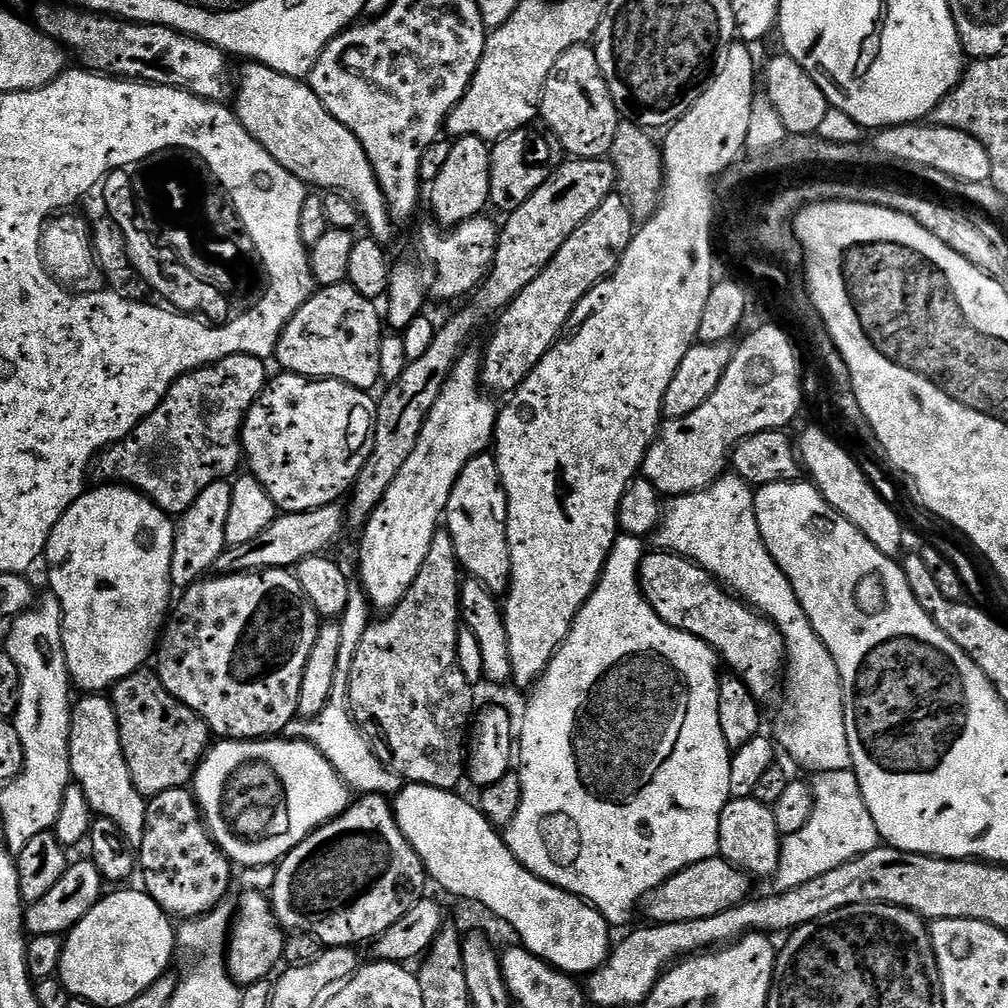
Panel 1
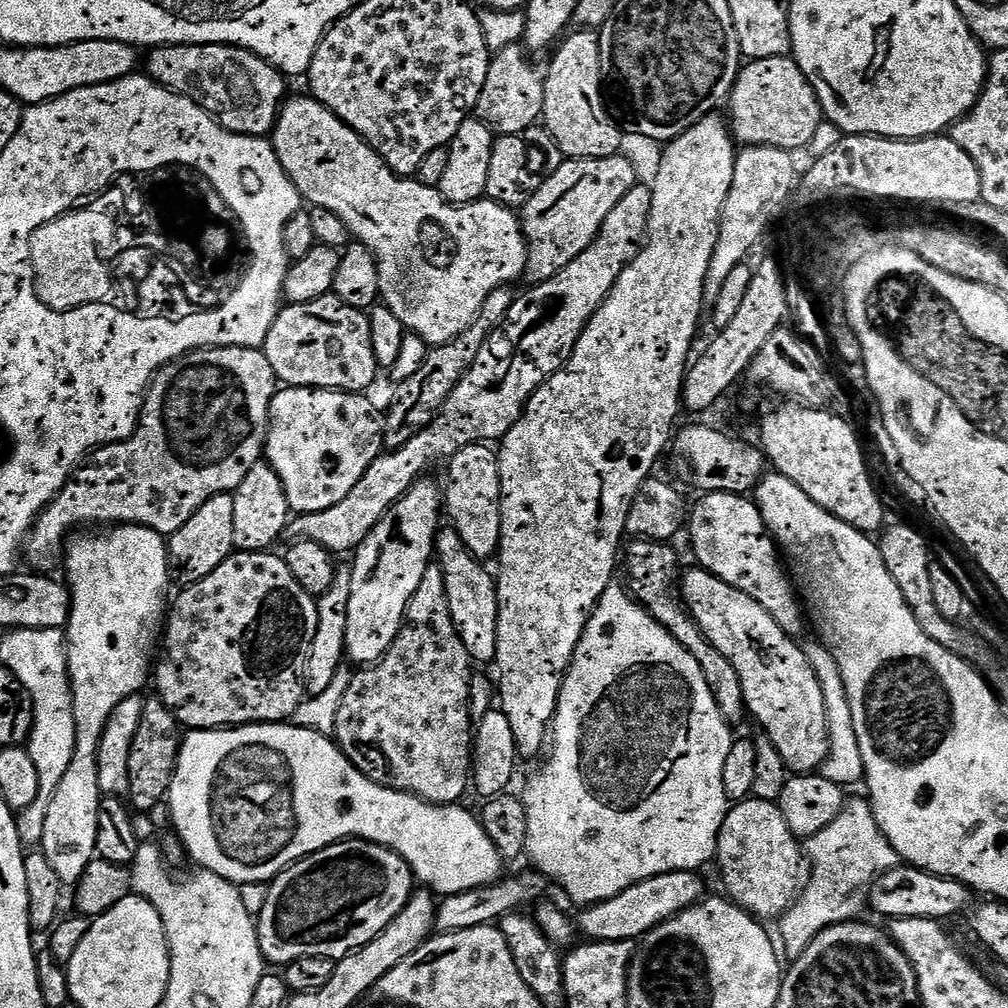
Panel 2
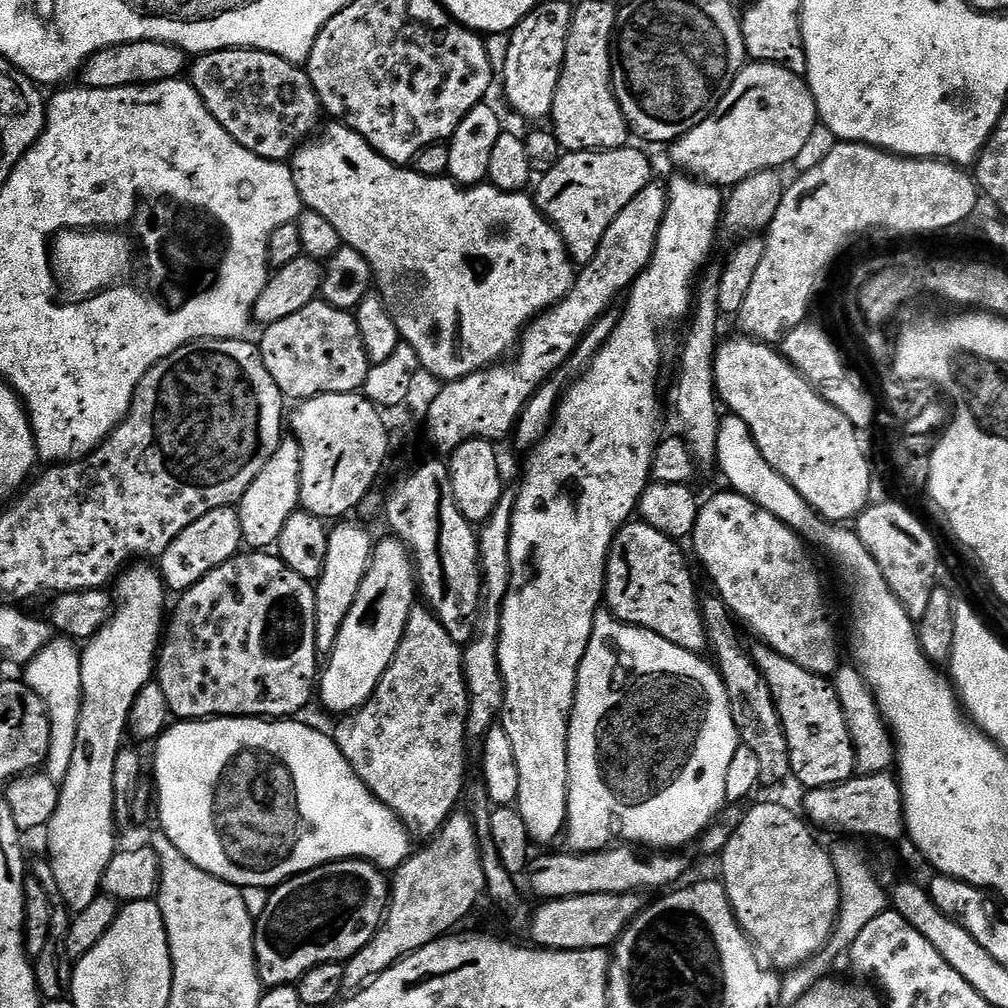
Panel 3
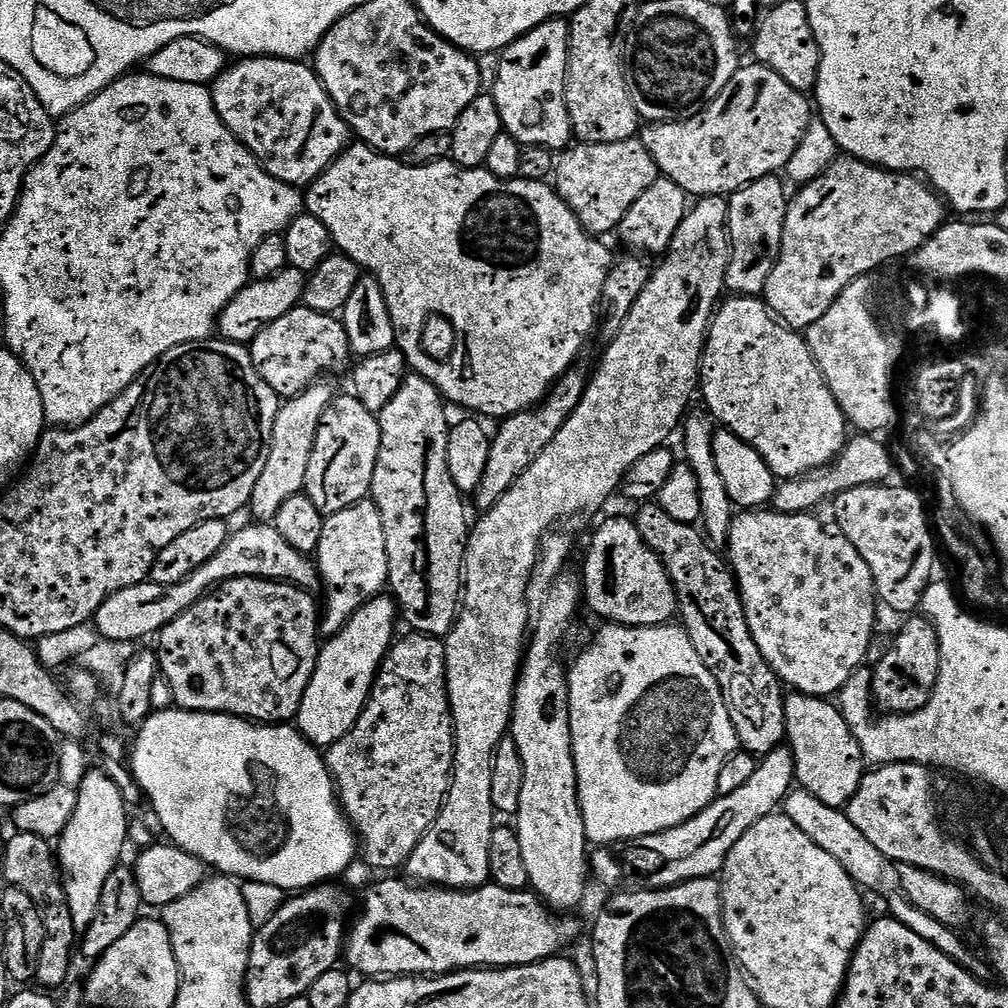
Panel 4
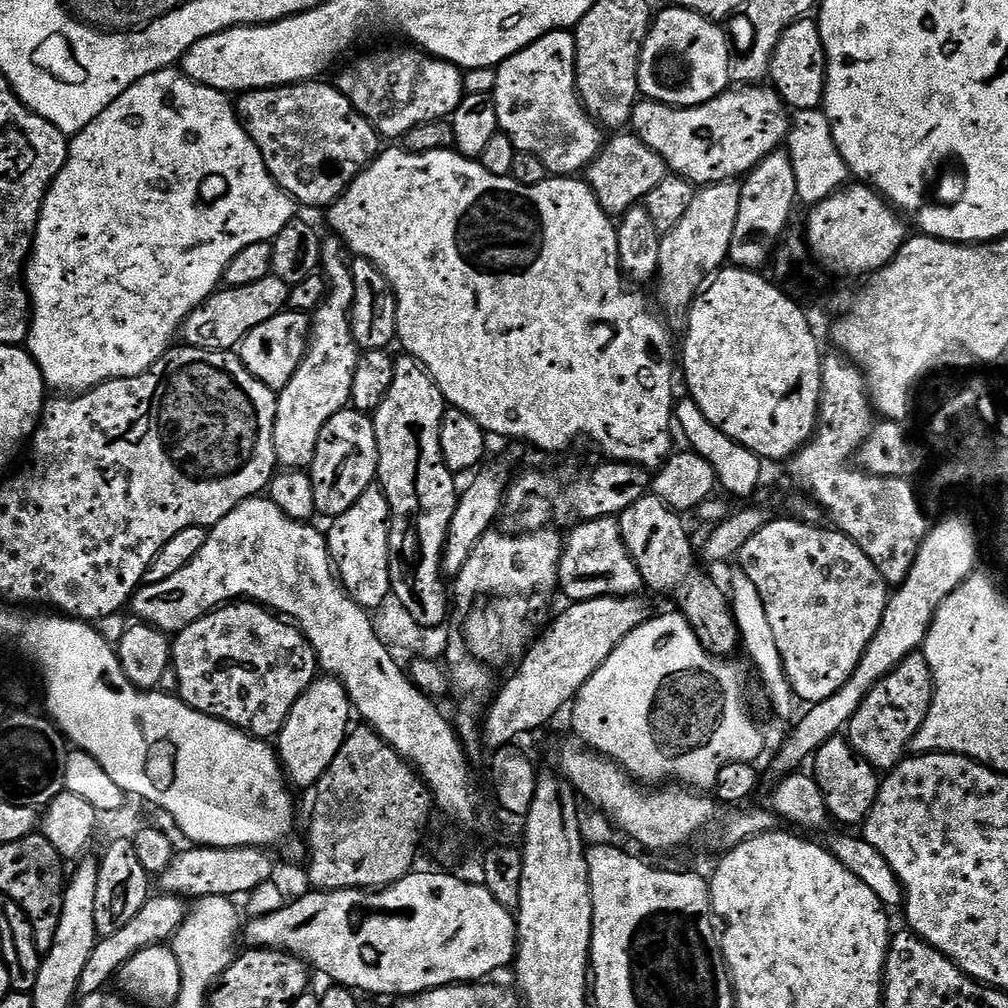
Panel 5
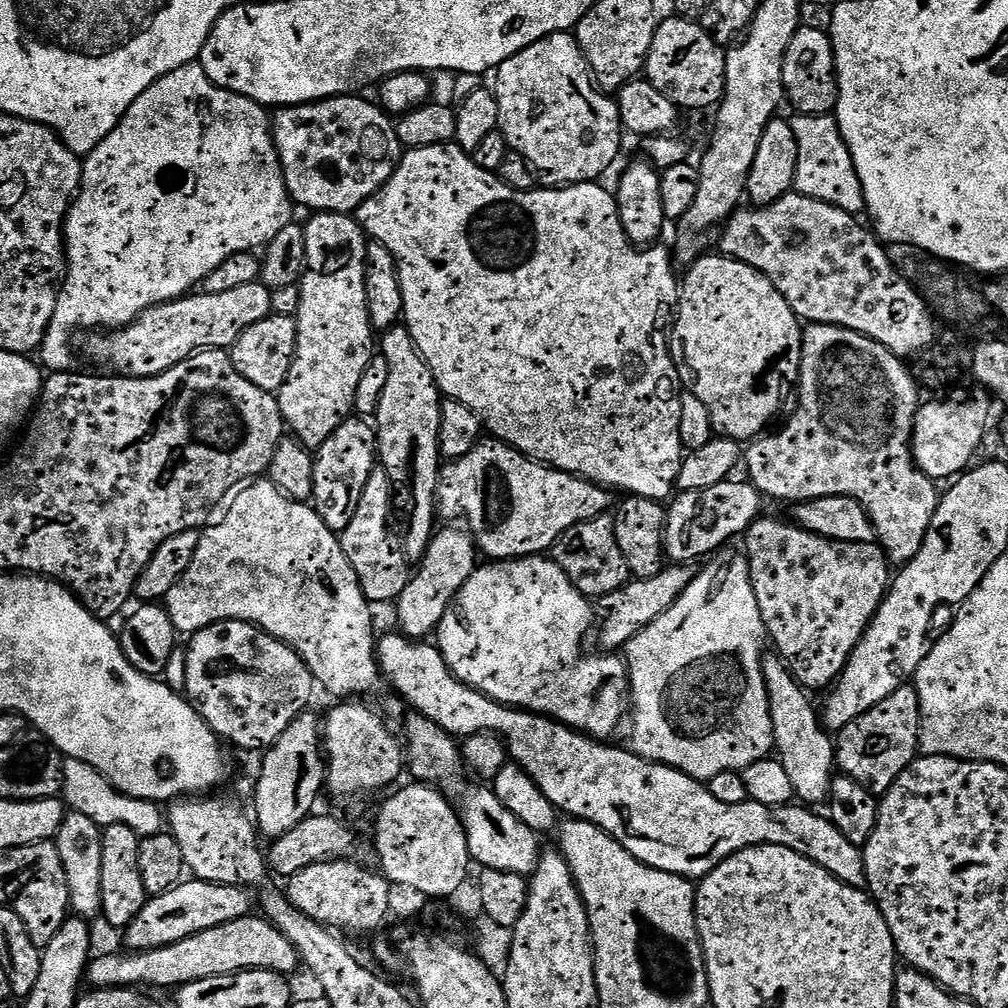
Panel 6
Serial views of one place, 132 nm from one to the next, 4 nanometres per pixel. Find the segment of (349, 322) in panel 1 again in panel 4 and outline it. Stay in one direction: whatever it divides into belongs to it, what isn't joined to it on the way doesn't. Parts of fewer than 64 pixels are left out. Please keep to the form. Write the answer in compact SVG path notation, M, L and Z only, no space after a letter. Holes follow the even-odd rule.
M303 306L270 322L253 338L250 351L262 382L266 382L266 386L270 386L270 390L281 398L302 394L310 385L327 377L324 376L327 372L340 372L344 367L347 369L348 359L354 356L343 319Z

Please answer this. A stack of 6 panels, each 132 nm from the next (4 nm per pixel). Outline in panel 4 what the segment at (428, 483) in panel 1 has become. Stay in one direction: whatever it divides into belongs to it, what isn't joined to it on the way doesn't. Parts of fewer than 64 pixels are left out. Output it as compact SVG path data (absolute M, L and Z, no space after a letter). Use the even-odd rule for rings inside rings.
M388 594L374 596L356 611L354 618L350 618L350 622L346 622L346 626L340 633L327 641L328 645L325 648L323 645L319 649L316 669L306 686L306 694L302 698L300 709L294 721L298 731L317 748L321 750L331 748L334 742L341 740L358 722L362 710L368 705L368 697L372 694L372 686L376 683L380 666L397 635L396 620L398 624L398 605L395 599Z

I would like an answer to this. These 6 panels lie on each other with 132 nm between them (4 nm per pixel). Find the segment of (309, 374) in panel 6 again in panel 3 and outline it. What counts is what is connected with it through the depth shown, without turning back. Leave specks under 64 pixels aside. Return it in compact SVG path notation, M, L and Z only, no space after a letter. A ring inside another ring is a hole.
M295 438L281 439L278 450L270 454L266 466L258 470L258 478L250 482L246 494L242 494L238 511L242 522L244 544L252 550L271 549L282 534L282 526L301 507L300 503L300 444Z

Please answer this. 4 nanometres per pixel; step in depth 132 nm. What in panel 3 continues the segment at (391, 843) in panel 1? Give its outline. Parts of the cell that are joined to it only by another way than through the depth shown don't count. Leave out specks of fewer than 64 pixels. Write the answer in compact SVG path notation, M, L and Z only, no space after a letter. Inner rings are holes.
M333 860L309 872L303 872L282 884L276 885L267 893L268 901L264 909L255 917L256 969L260 975L261 985L273 988L279 984L295 984L316 964L325 964L339 960L347 962L351 956L358 954L370 938L376 936L384 914L388 911L390 899L390 880L381 869L367 860Z

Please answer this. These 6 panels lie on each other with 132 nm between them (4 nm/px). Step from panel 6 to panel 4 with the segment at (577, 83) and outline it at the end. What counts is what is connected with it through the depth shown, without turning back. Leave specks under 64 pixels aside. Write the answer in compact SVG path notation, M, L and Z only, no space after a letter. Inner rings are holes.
M567 19L547 20L499 53L501 65L498 82L490 94L498 106L504 131L511 134L521 146L529 144L564 150L573 143L572 123L564 101L564 87L568 81L569 31Z

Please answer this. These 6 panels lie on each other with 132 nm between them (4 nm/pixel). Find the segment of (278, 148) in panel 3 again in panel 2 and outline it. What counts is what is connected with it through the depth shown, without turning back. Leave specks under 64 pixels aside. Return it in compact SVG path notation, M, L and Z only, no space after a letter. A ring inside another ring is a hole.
M162 44L149 52L149 80L190 98L234 134L271 137L286 99L286 77L270 61L234 44Z

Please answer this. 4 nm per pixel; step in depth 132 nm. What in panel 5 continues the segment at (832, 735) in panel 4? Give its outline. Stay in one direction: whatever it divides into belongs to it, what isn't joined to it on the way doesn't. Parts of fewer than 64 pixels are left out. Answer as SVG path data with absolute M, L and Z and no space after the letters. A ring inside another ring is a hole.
M843 735L830 738L824 743L817 750L810 768L824 795L829 817L833 821L837 820L840 824L863 825L864 819L870 814L870 810L874 806L876 795L880 789L877 769L867 764L852 749L852 745Z

